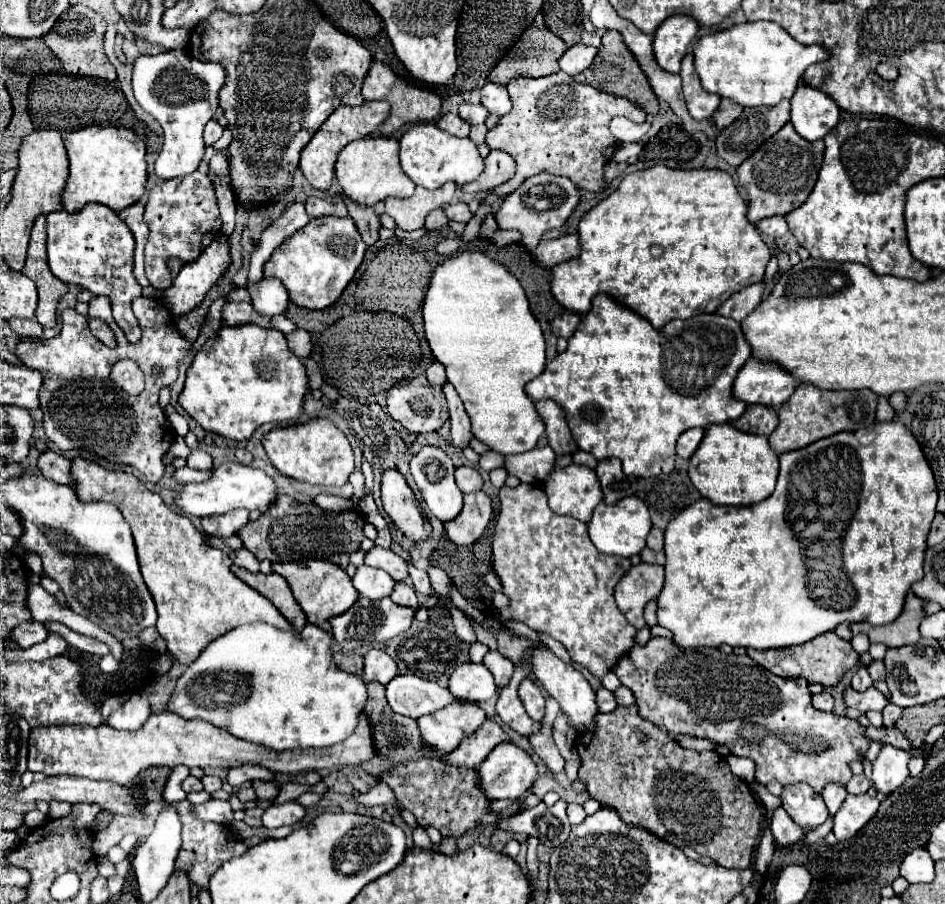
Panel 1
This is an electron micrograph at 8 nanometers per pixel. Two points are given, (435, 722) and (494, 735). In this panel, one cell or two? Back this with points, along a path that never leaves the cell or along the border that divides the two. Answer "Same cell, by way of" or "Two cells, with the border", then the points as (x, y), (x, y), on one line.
Two cells, with the border (447, 756), (458, 747), (464, 737), (478, 729), (487, 718)

